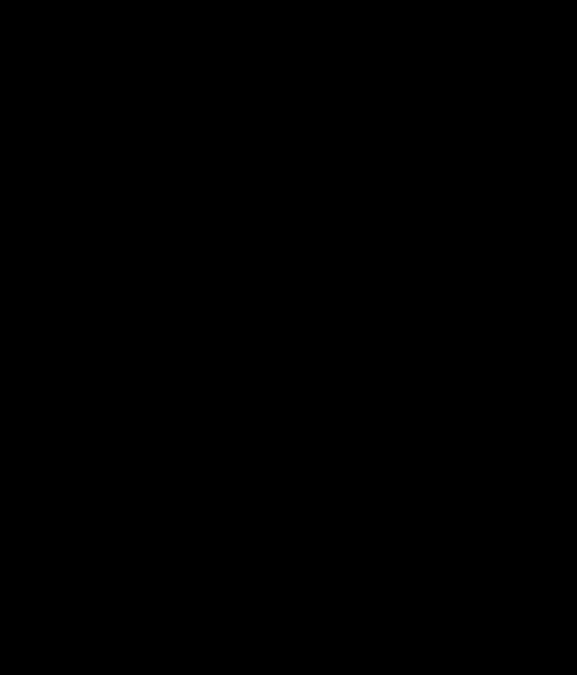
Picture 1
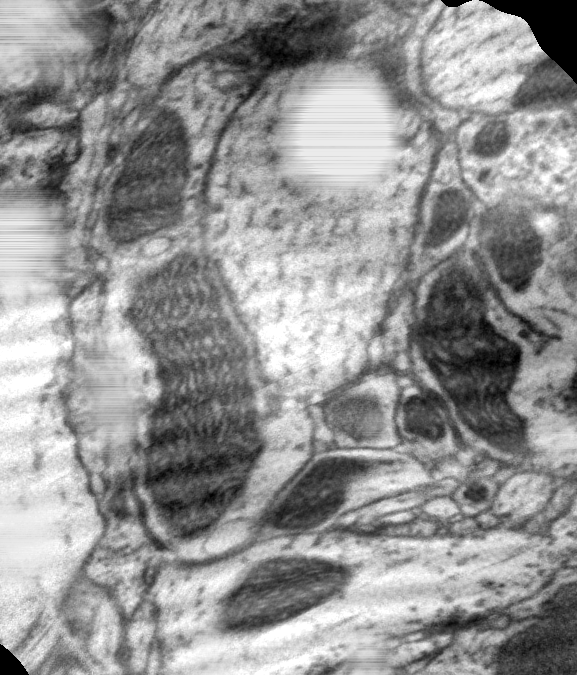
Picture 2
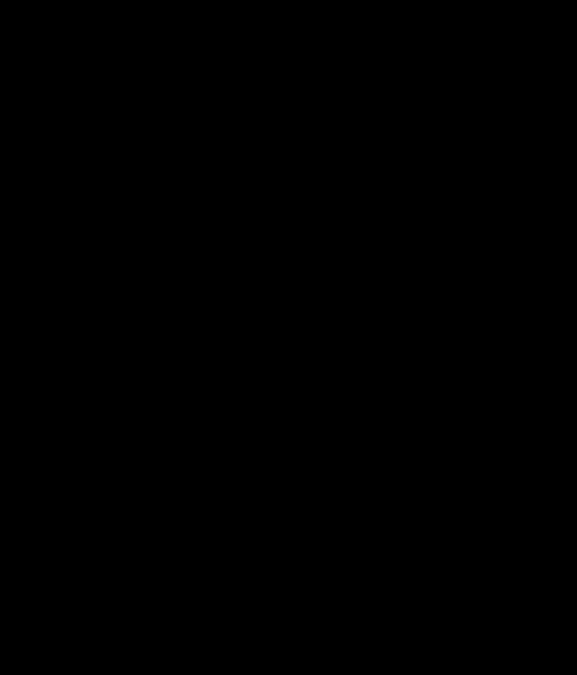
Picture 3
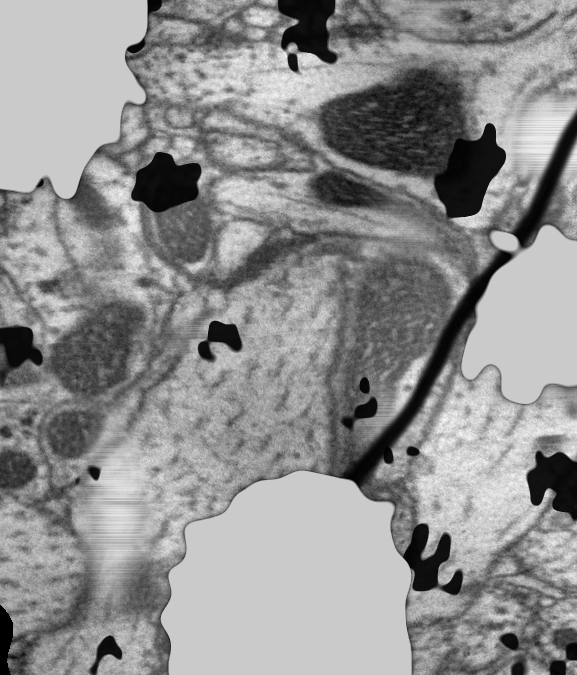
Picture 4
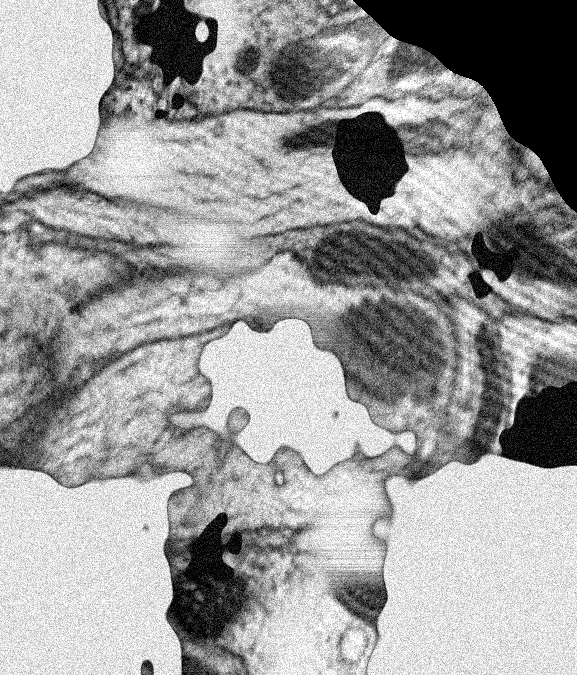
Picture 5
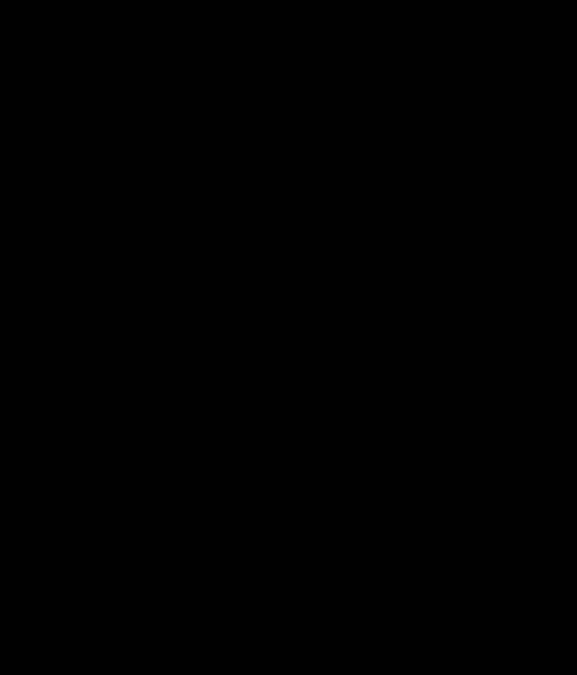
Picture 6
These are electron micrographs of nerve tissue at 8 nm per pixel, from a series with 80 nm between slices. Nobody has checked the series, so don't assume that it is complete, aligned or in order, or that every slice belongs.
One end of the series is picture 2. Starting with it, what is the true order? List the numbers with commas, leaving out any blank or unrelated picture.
2, 4, 5

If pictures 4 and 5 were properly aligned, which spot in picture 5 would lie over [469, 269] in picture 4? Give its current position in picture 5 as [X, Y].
[465, 316]

